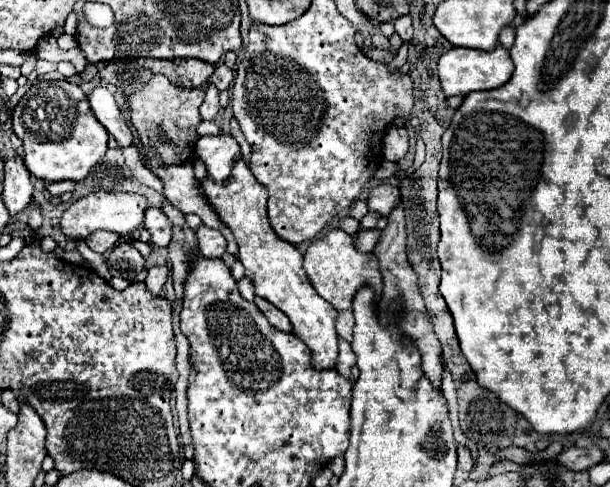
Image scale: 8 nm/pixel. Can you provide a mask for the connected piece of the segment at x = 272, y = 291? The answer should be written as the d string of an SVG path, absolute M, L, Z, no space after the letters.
M240 158L226 182L204 178L200 184L222 222L234 232L238 242L238 260L244 264L246 276L254 282L256 296L272 302L290 318L292 334L302 338L310 348L314 368L336 368L338 334L334 330L334 320L338 312L322 296L318 296L318 292L310 284L302 268L302 254L298 252L298 248L272 232L266 212L266 188L254 178L250 166L244 162L244 158Z

